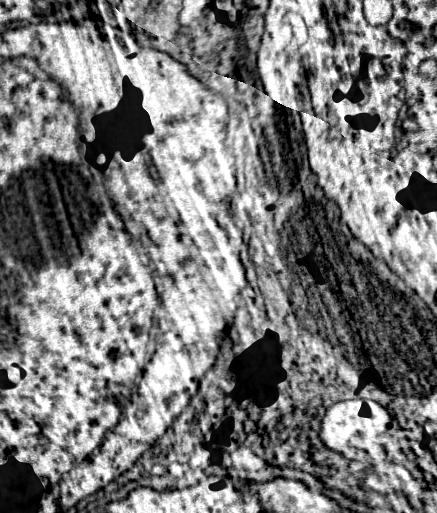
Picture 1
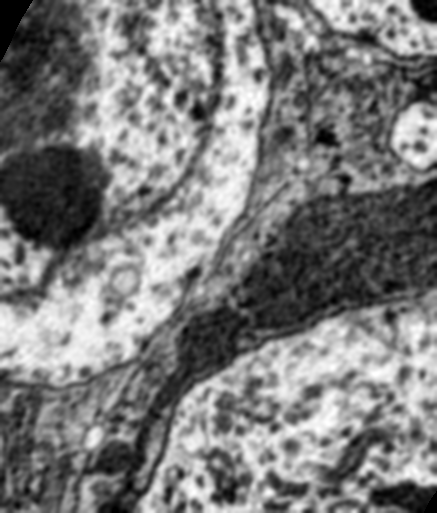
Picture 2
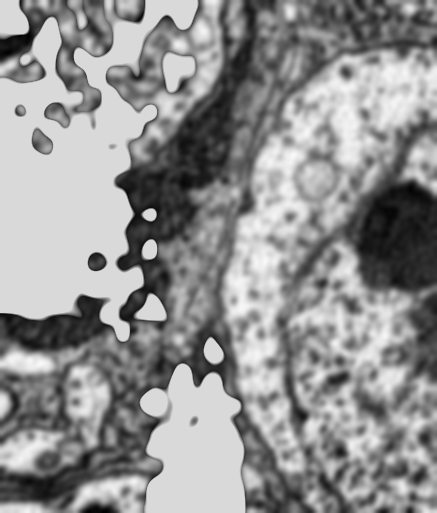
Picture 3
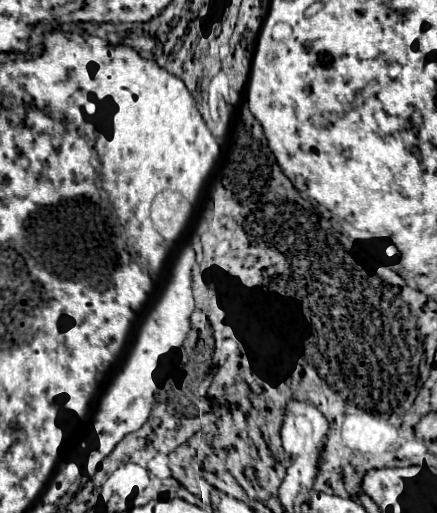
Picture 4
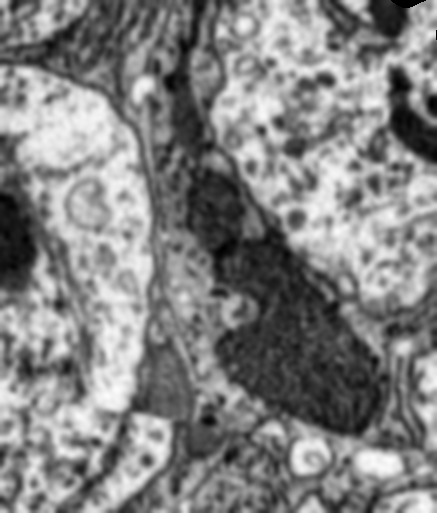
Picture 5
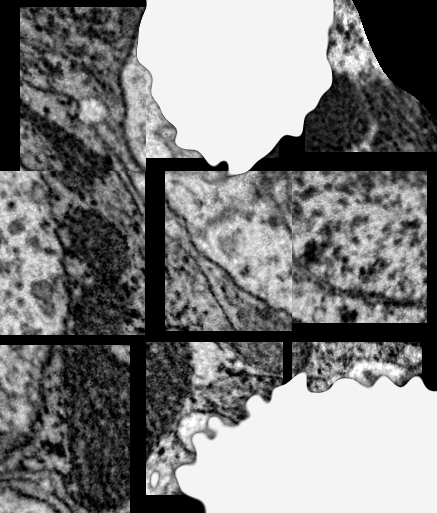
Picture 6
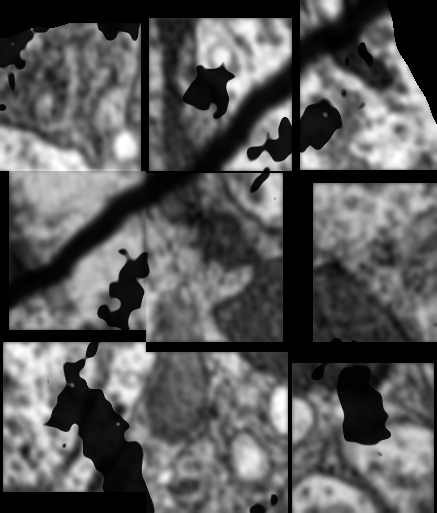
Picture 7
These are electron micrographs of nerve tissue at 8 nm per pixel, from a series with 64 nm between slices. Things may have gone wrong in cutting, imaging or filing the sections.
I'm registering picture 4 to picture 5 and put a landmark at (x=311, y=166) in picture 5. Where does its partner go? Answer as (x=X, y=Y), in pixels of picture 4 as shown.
(x=343, y=135)

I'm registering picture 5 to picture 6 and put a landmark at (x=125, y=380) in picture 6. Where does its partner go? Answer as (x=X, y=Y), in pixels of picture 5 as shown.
(x=269, y=336)

